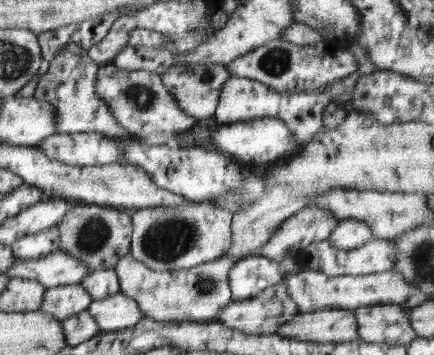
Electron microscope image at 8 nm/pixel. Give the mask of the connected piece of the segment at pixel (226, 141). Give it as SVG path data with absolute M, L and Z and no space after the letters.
M270 117L224 124L218 130L212 131L211 135L216 150L256 164L277 162L292 150L296 150L296 146L300 143L295 132L291 131L283 120Z

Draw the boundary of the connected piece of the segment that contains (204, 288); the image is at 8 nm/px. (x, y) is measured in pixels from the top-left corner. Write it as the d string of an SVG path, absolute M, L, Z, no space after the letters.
M128 253L120 258L114 270L121 293L138 304L142 315L155 321L203 322L216 320L220 312L231 302L228 275L239 260L220 258L188 269L154 271Z

